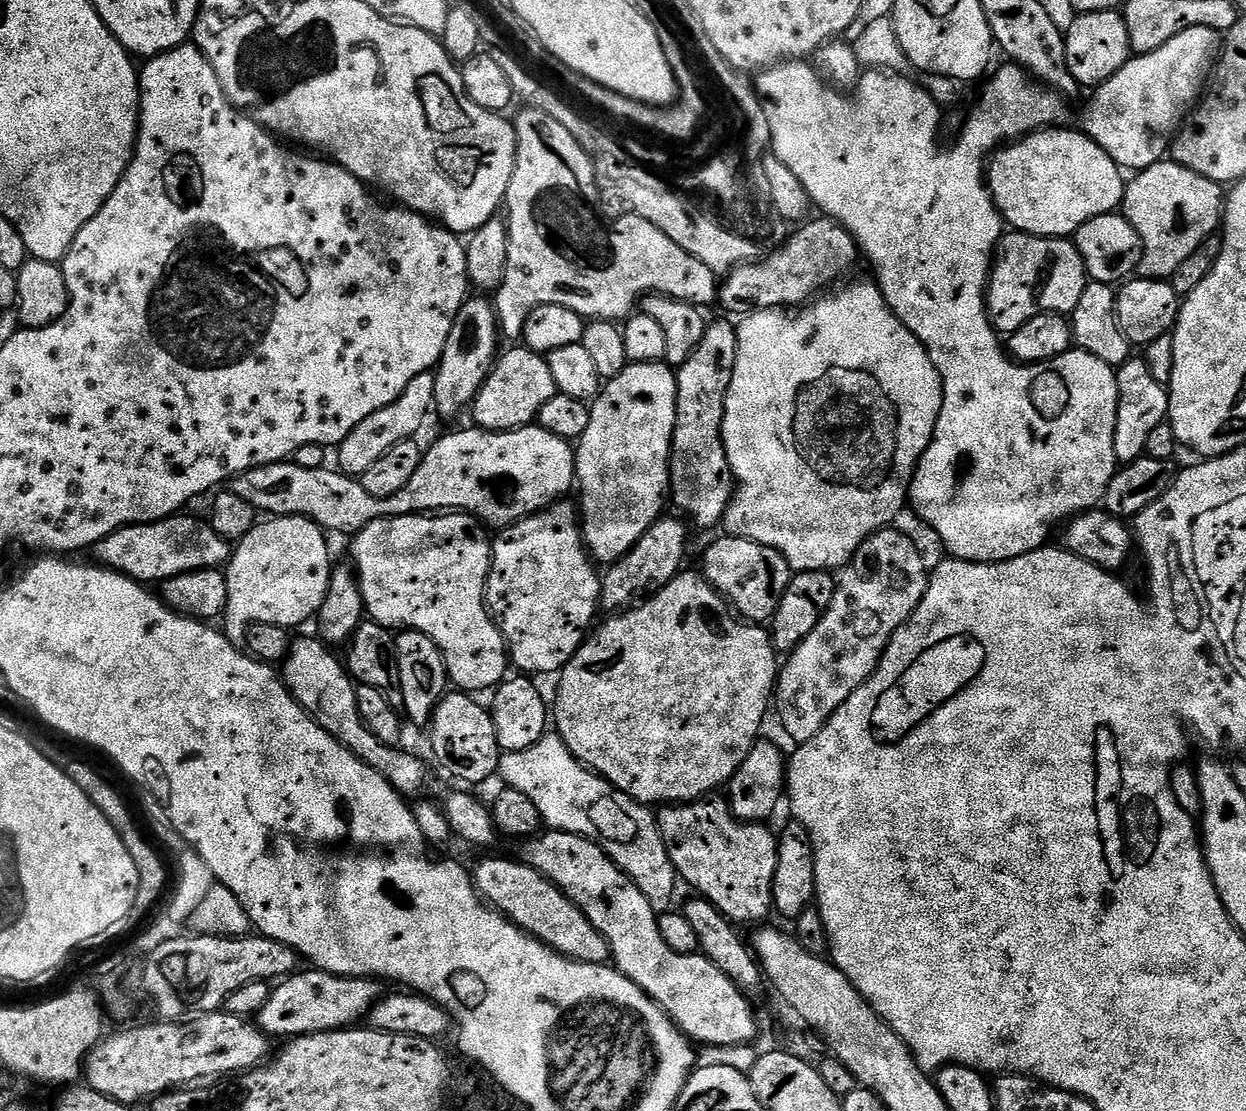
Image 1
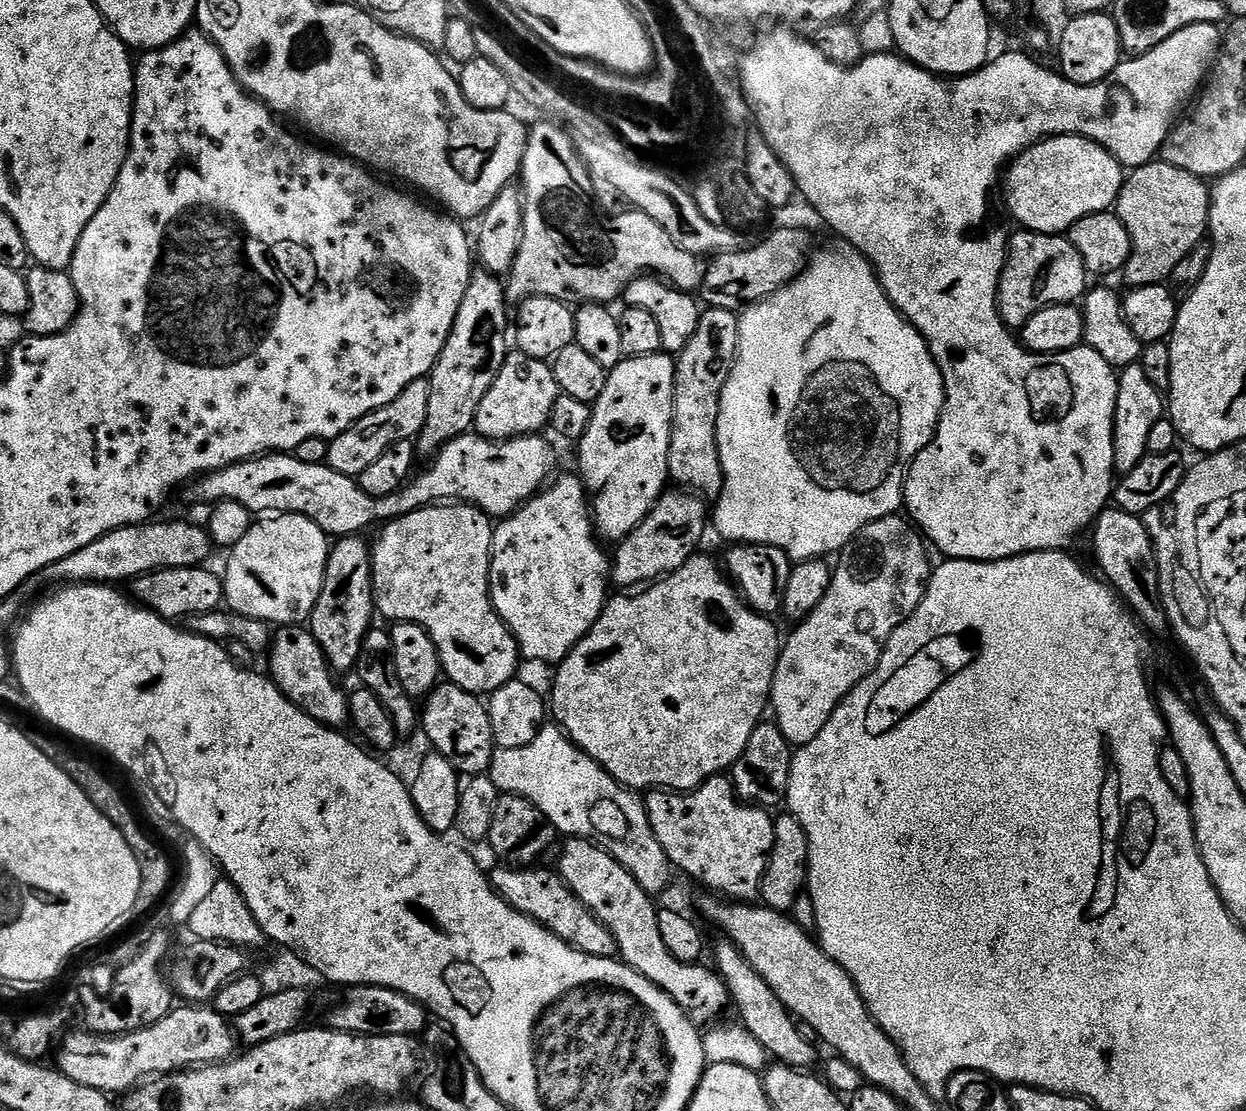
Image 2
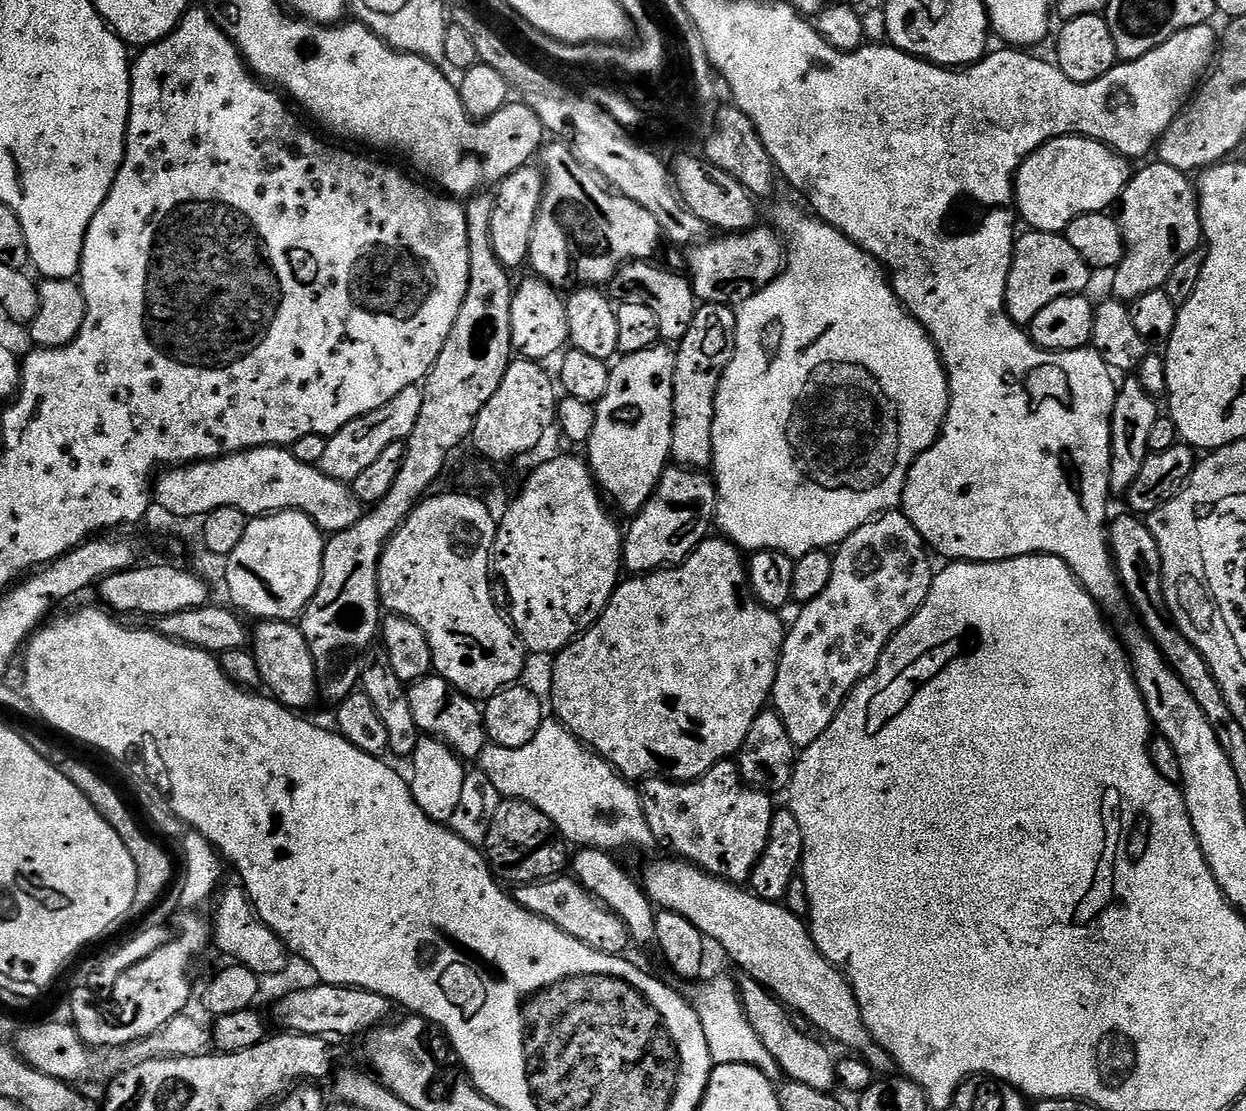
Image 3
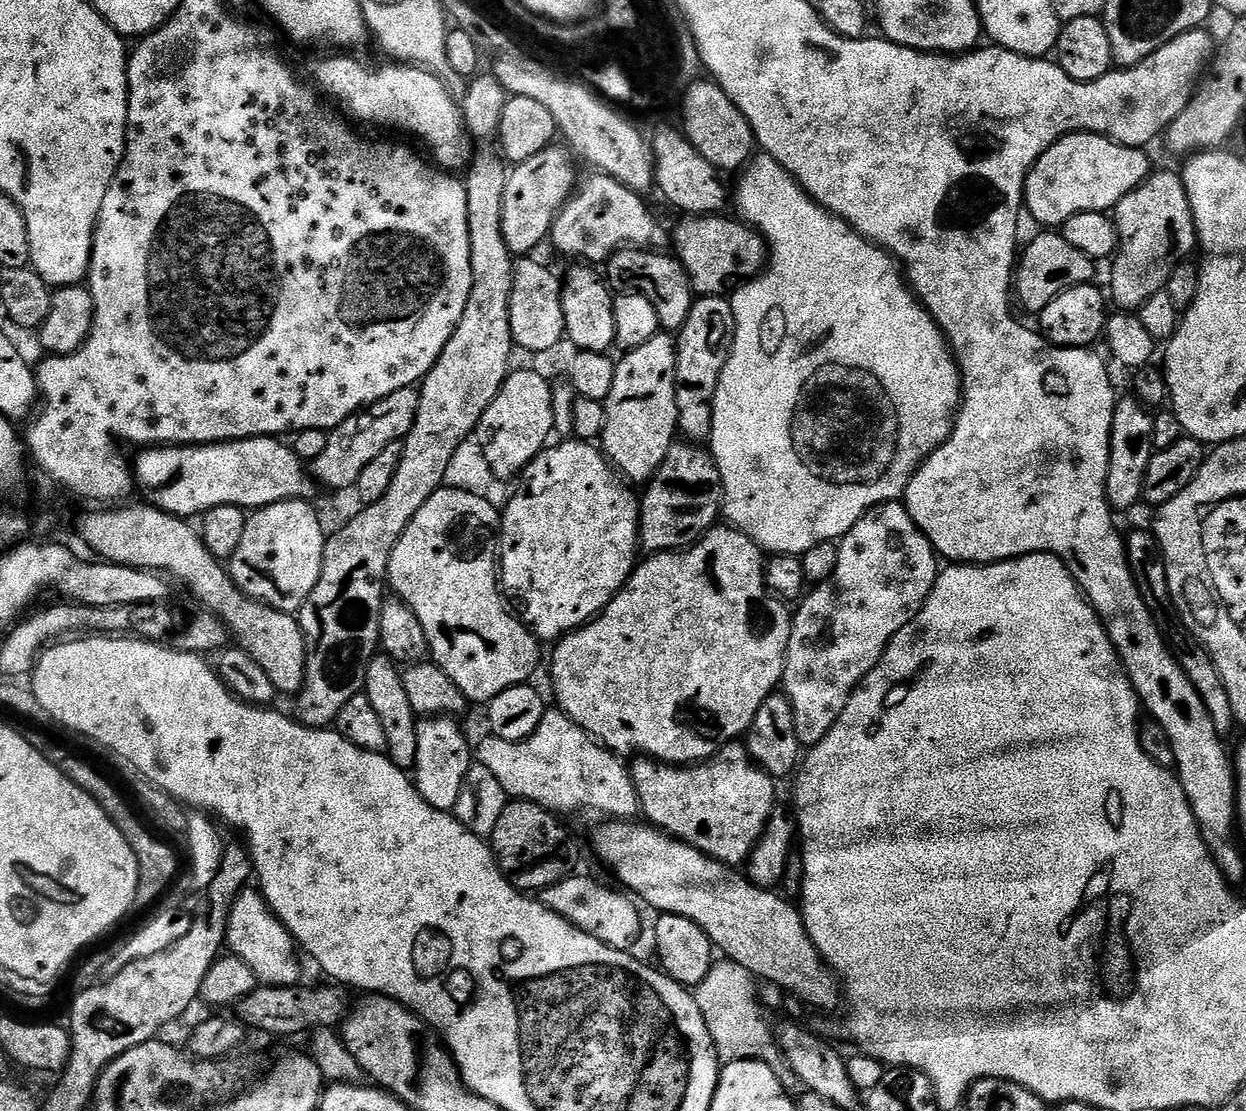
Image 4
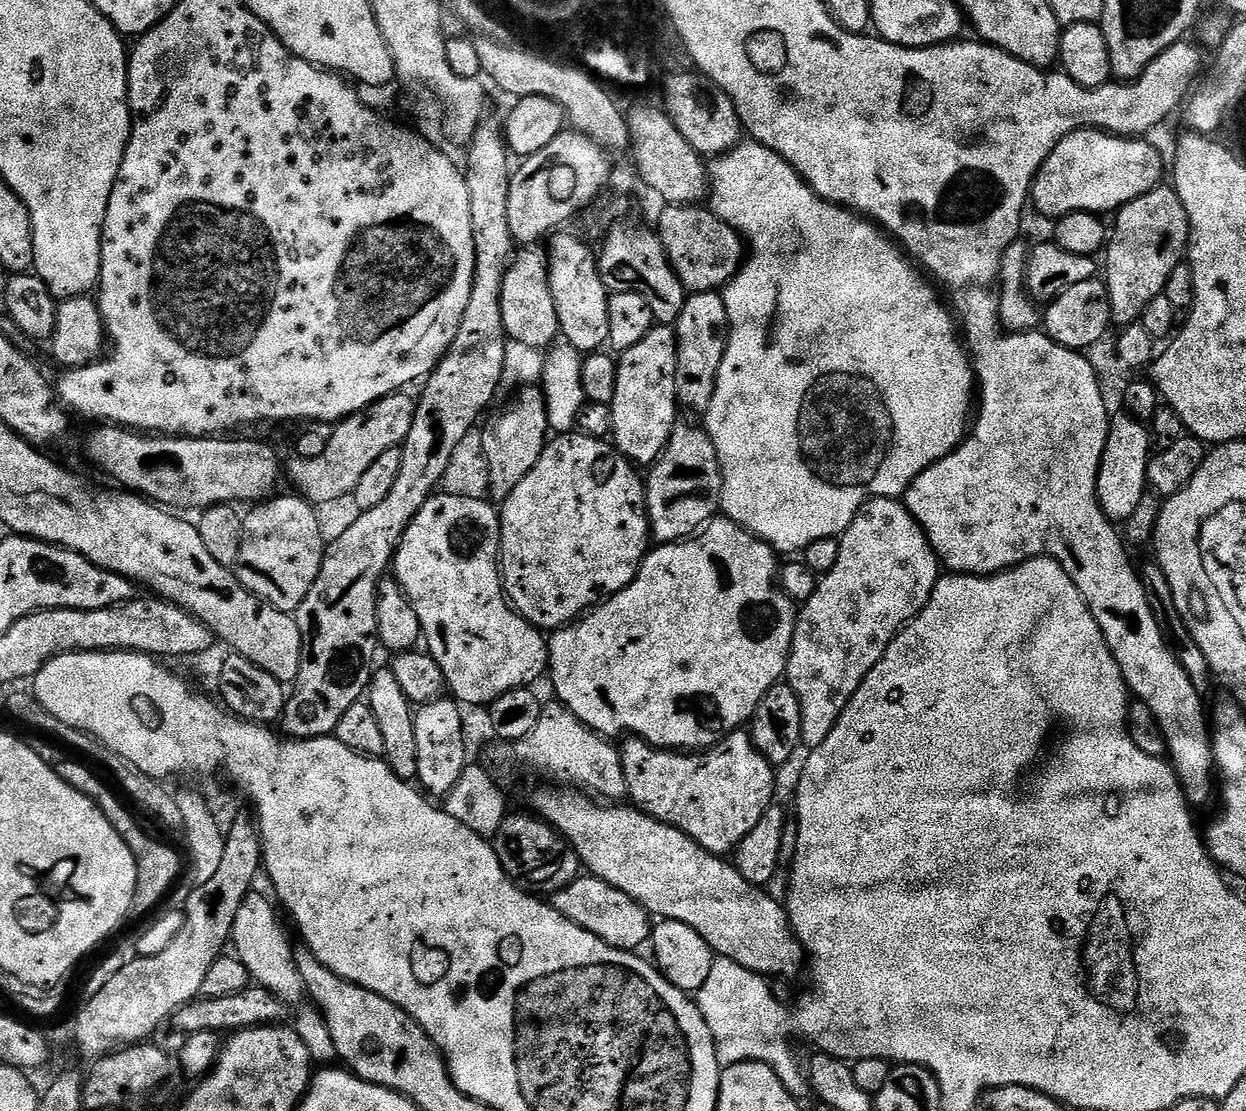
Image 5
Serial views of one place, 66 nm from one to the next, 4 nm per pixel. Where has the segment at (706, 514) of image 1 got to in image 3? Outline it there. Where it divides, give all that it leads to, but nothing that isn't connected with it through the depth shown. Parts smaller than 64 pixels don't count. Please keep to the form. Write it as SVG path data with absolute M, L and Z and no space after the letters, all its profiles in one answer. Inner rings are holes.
M701 303L690 330L675 349L676 369L672 387L672 455L681 468L708 470L714 454L714 402L722 374L736 349L736 313L727 304Z

